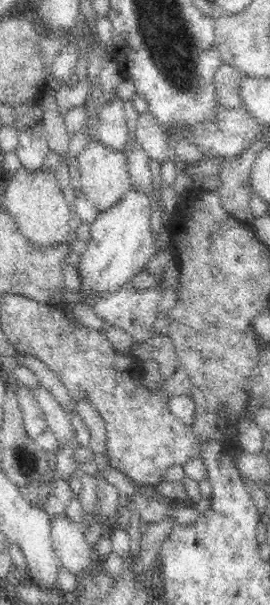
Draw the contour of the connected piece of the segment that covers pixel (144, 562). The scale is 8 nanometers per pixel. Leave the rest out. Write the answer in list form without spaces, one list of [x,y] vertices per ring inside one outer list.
[[[168,514],[161,520],[148,524],[147,529],[141,535],[141,560],[135,559],[134,571],[139,573],[151,572],[155,559],[159,556],[163,542],[168,539],[172,529],[175,527],[174,519]]]

